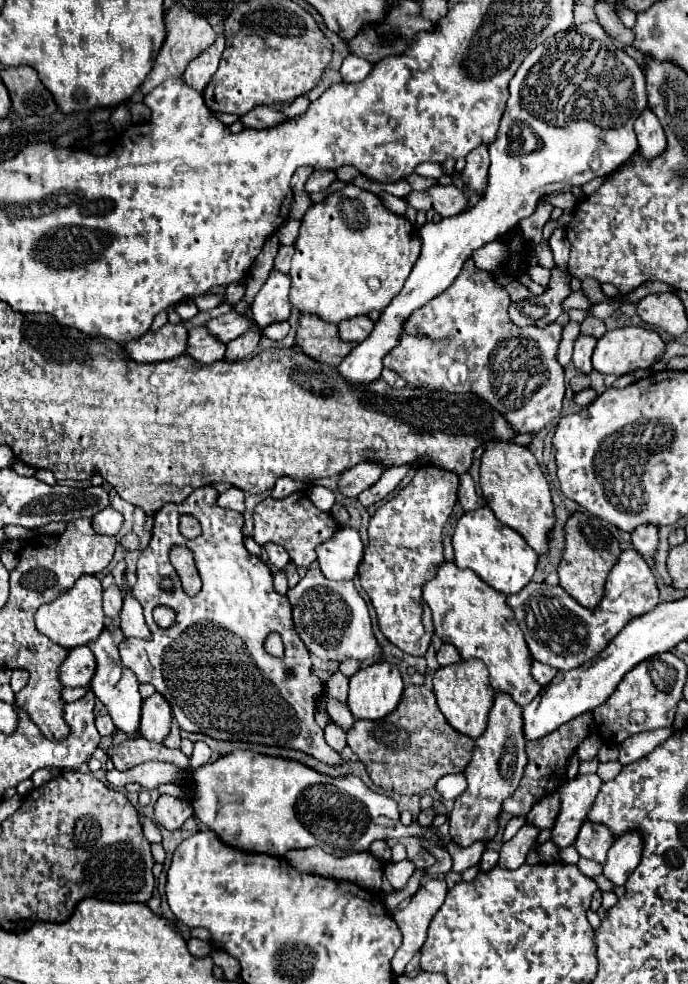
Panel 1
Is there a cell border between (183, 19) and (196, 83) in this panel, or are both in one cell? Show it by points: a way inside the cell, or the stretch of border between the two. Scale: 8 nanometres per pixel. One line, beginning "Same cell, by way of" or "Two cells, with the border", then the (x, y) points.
Two cells, with the border (183, 79), (188, 64), (214, 44), (218, 32)

